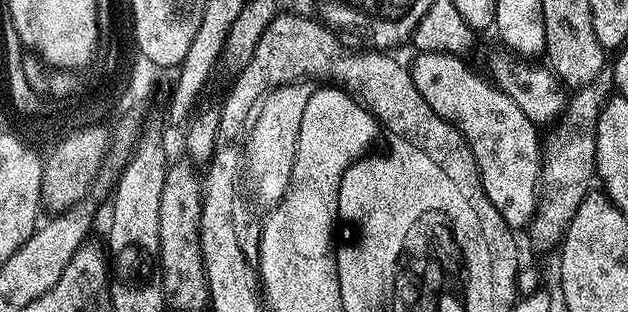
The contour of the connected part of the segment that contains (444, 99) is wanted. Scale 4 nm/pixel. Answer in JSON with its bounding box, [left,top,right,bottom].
[409,51,545,229]

